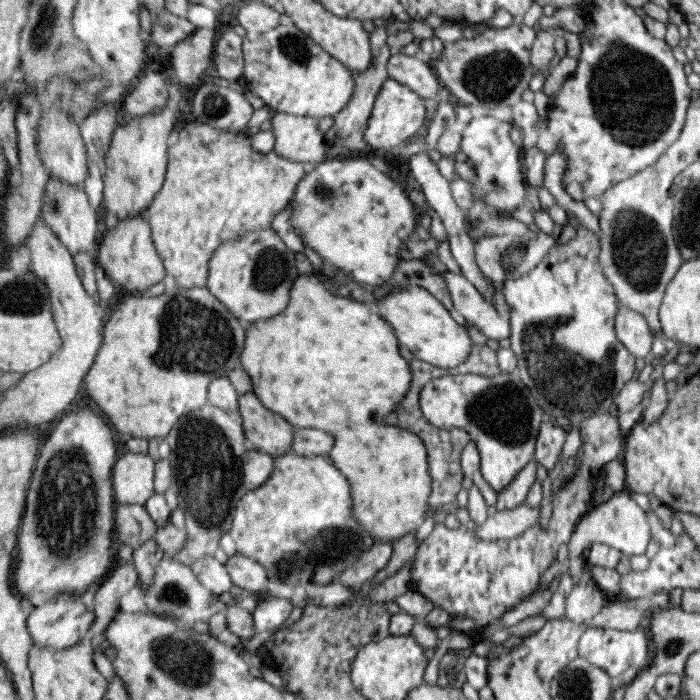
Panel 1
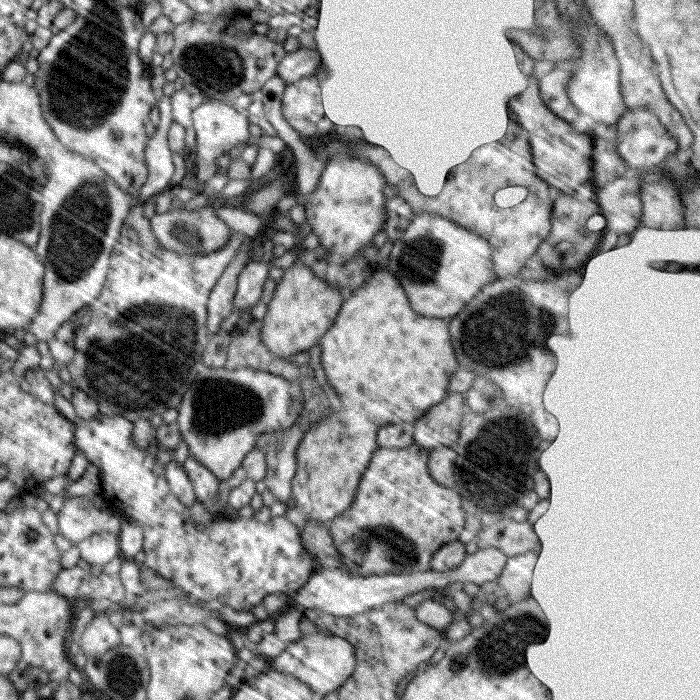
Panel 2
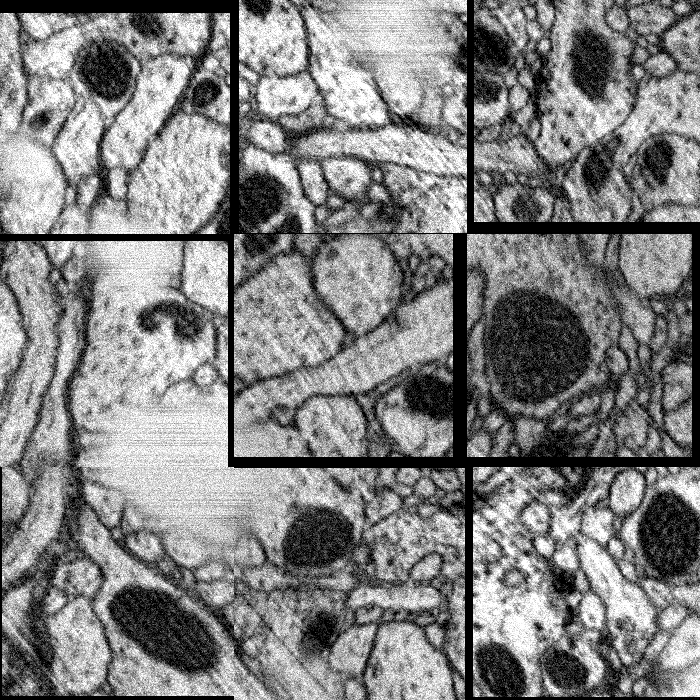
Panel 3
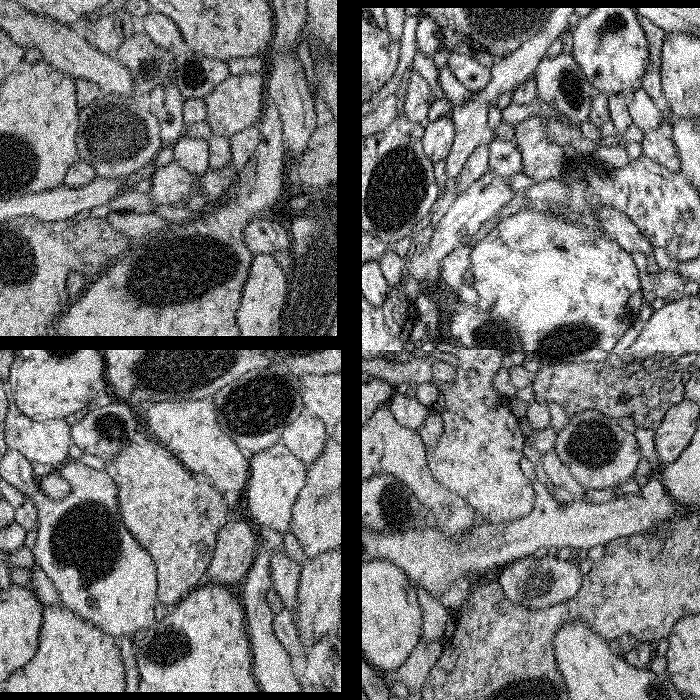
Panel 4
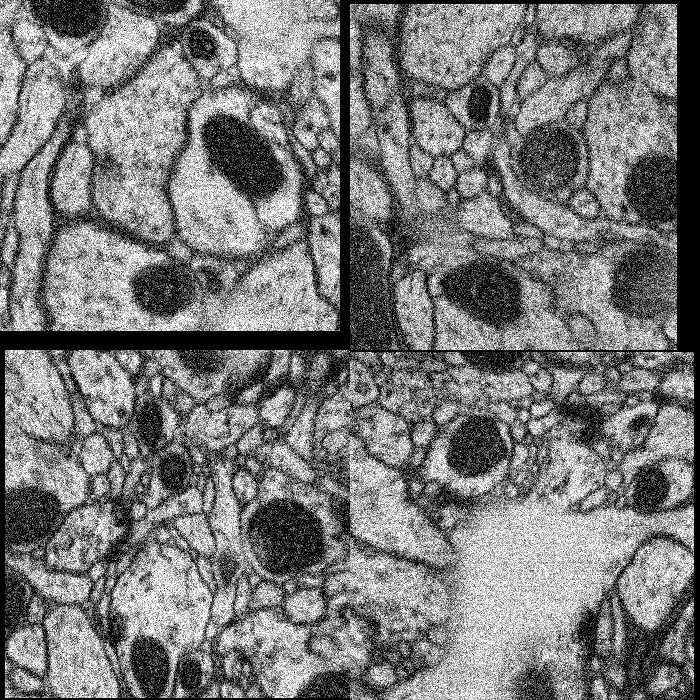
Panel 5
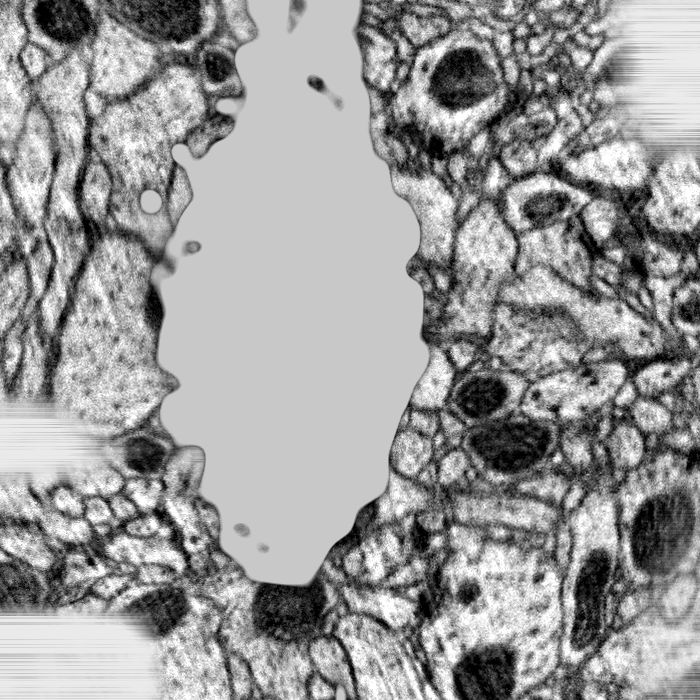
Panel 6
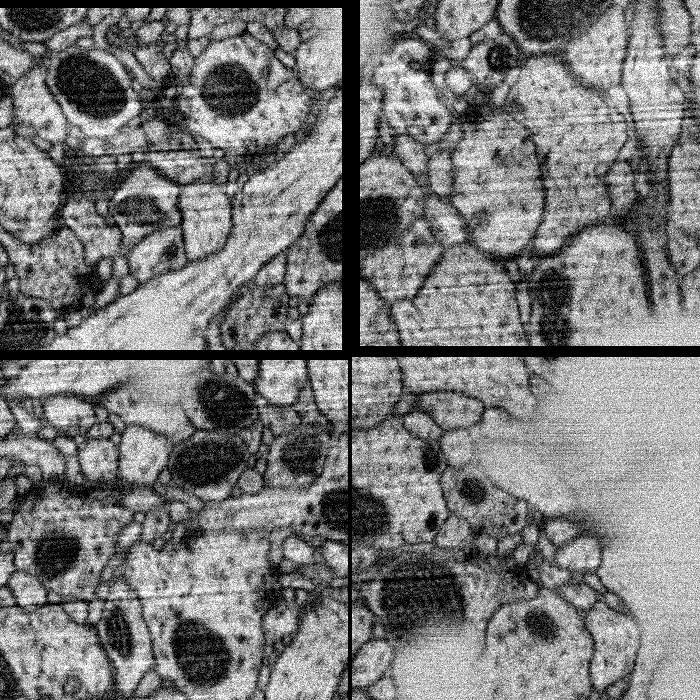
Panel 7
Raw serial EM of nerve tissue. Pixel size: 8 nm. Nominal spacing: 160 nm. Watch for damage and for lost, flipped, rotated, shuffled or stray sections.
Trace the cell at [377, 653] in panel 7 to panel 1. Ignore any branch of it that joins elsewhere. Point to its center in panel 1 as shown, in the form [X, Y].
[385, 671]

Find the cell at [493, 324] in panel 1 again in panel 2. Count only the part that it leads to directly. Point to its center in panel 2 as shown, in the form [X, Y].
[251, 281]

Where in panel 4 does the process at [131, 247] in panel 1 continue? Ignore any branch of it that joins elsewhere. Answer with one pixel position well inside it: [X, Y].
[235, 546]

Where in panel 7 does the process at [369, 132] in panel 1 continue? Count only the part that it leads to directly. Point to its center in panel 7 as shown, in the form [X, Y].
[323, 61]

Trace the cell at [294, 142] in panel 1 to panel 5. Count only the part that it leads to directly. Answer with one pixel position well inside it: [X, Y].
[261, 67]

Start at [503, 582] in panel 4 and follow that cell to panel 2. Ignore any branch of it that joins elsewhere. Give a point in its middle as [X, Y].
[200, 232]

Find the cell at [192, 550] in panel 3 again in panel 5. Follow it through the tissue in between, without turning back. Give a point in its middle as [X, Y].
[479, 215]

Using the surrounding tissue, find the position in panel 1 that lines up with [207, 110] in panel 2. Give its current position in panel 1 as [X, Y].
[494, 113]

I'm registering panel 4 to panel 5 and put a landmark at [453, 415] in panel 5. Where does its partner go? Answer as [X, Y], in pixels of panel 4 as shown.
[624, 408]

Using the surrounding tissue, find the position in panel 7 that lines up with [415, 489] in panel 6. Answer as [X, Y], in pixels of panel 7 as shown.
[282, 500]

